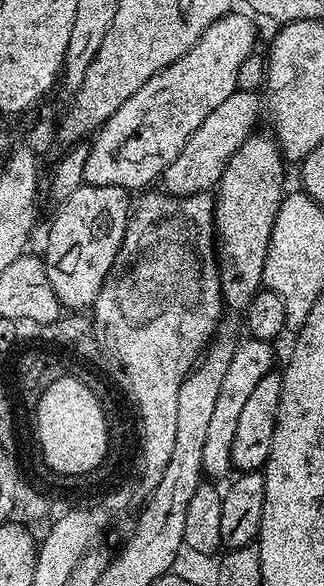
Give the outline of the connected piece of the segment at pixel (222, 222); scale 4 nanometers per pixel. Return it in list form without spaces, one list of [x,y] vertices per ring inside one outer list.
[[[254,133],[229,158],[225,172],[217,182],[213,205],[215,258],[217,272],[221,275],[221,298],[226,308],[246,308],[263,287],[261,278],[271,229],[279,213],[279,205],[287,194],[285,166],[287,163],[276,138],[269,133]]]

